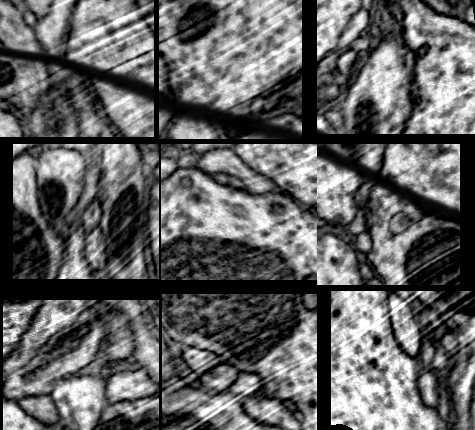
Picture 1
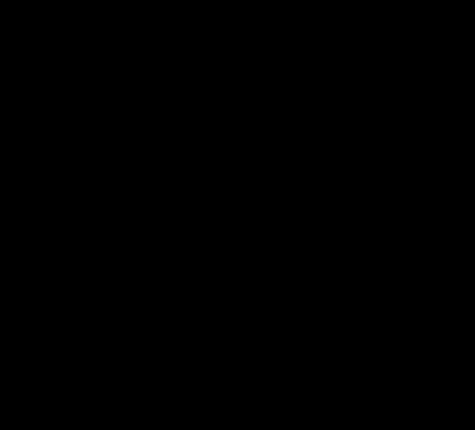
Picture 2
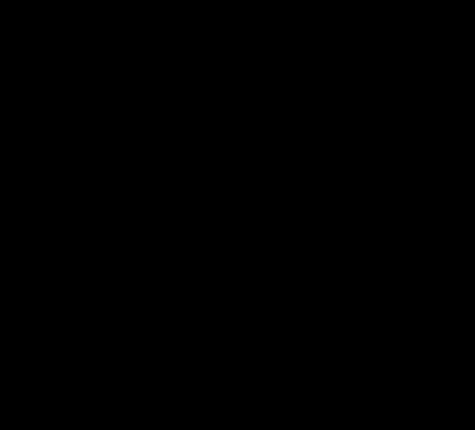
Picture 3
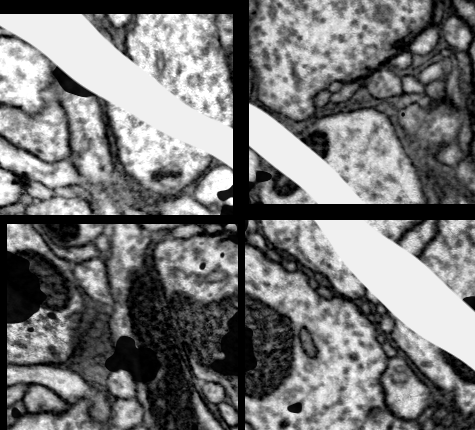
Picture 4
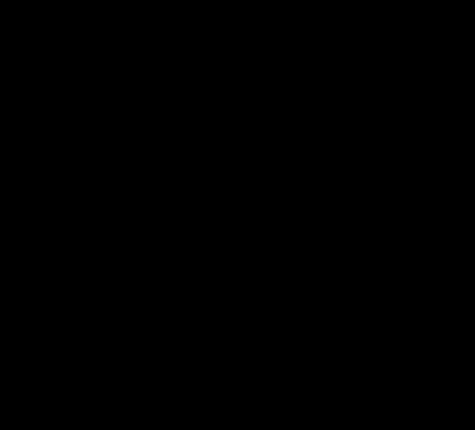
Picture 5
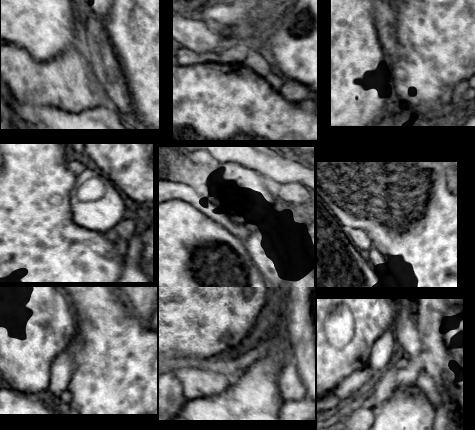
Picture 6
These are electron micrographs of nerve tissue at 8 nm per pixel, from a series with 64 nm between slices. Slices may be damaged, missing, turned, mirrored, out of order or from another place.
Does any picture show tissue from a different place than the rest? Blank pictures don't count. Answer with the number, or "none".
none

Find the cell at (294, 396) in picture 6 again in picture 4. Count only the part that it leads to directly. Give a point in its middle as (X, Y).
(120, 385)

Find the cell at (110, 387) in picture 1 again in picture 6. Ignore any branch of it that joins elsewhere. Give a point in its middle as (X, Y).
(294, 414)

